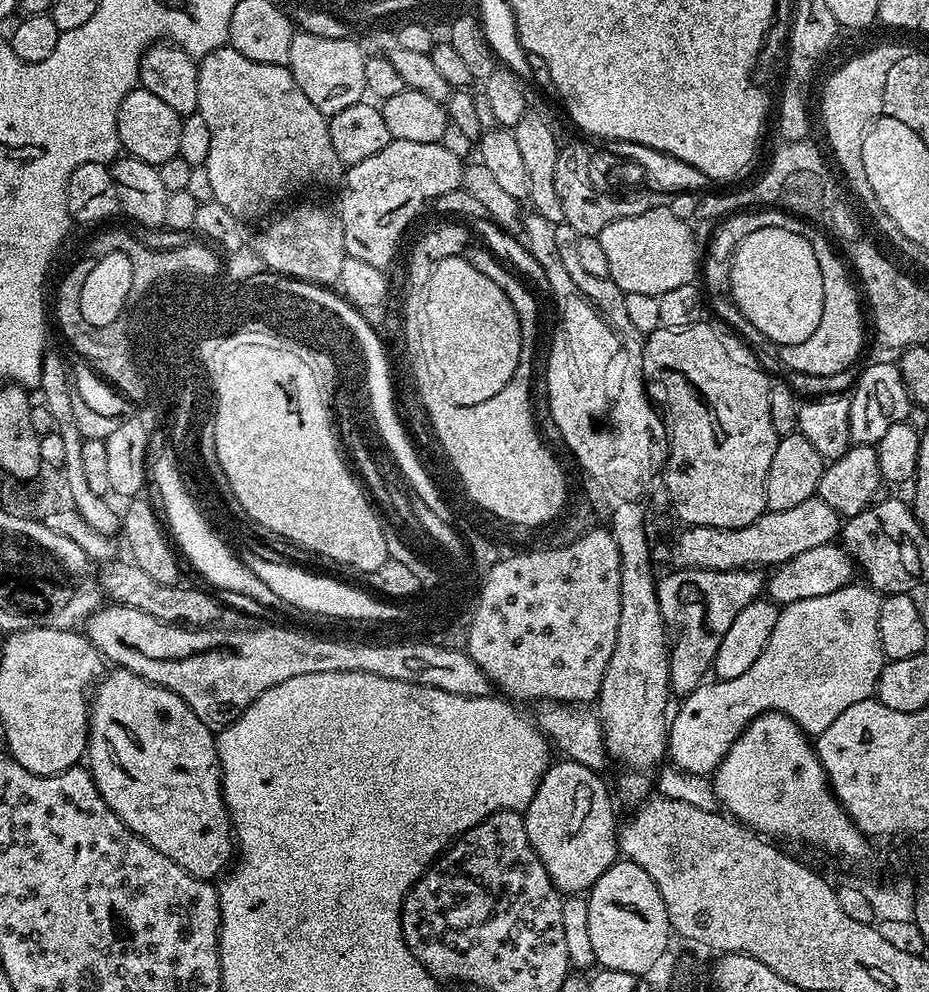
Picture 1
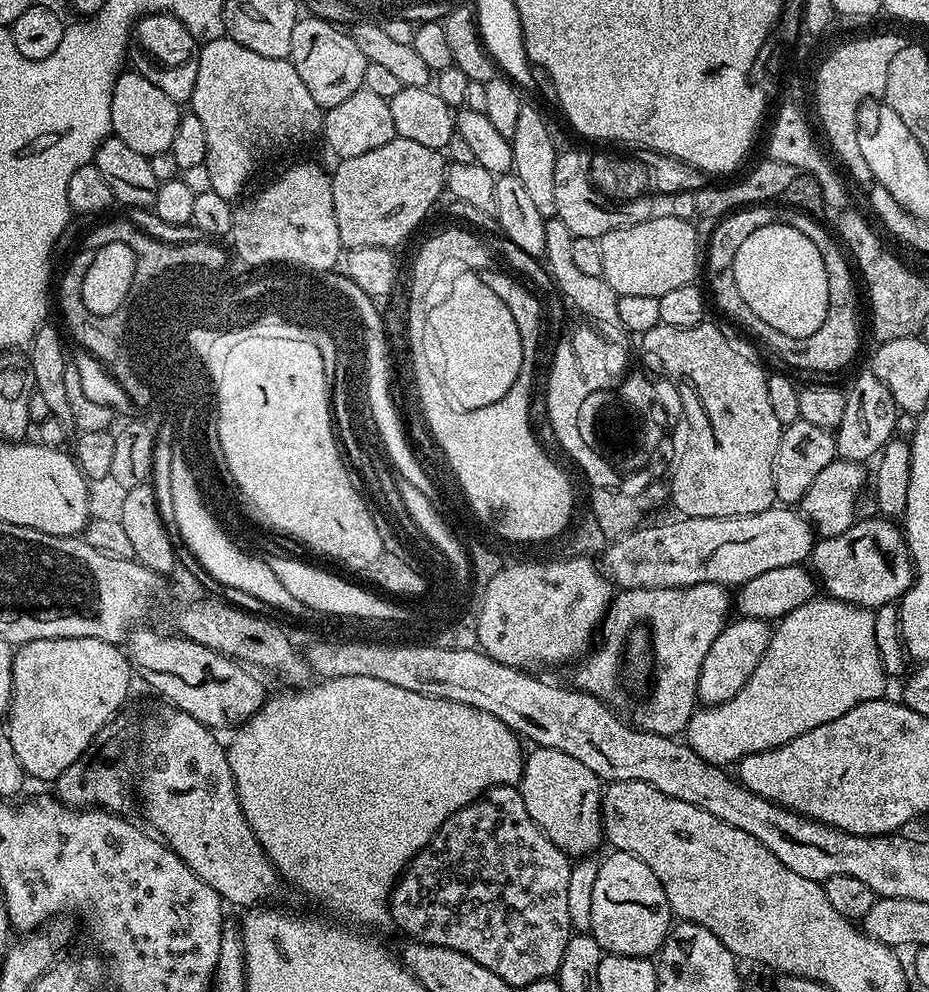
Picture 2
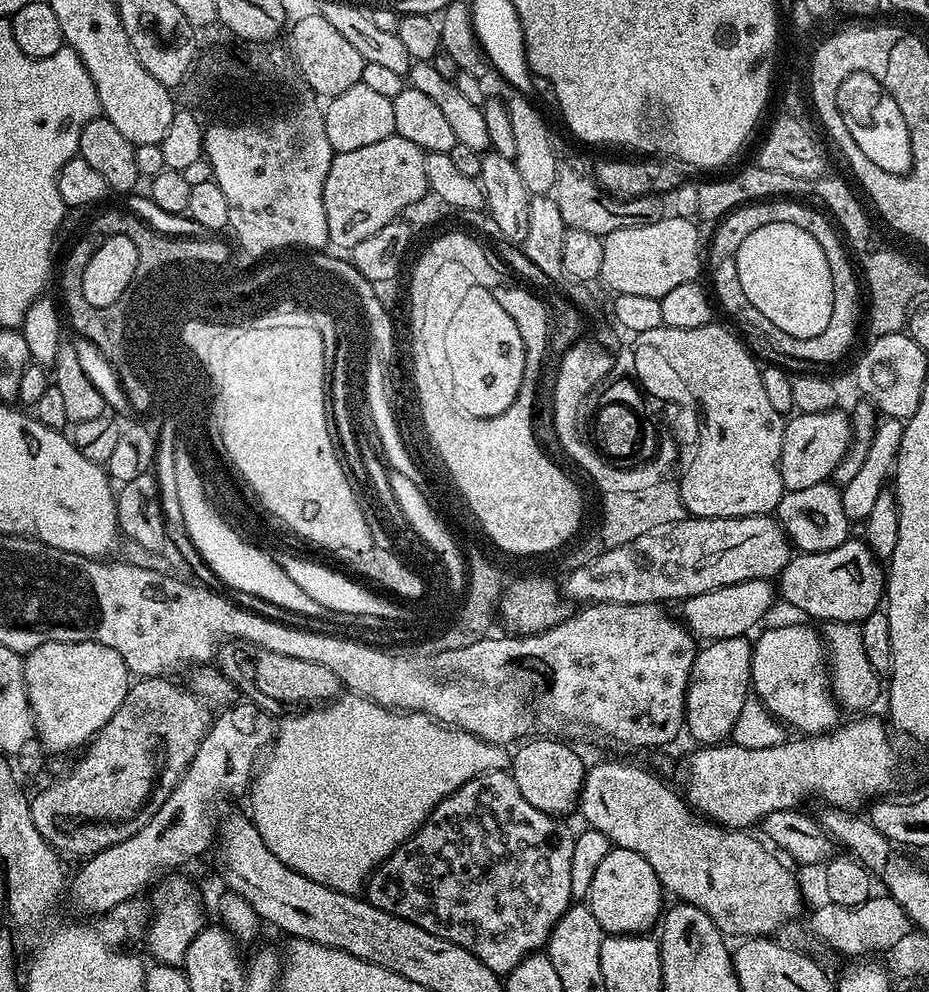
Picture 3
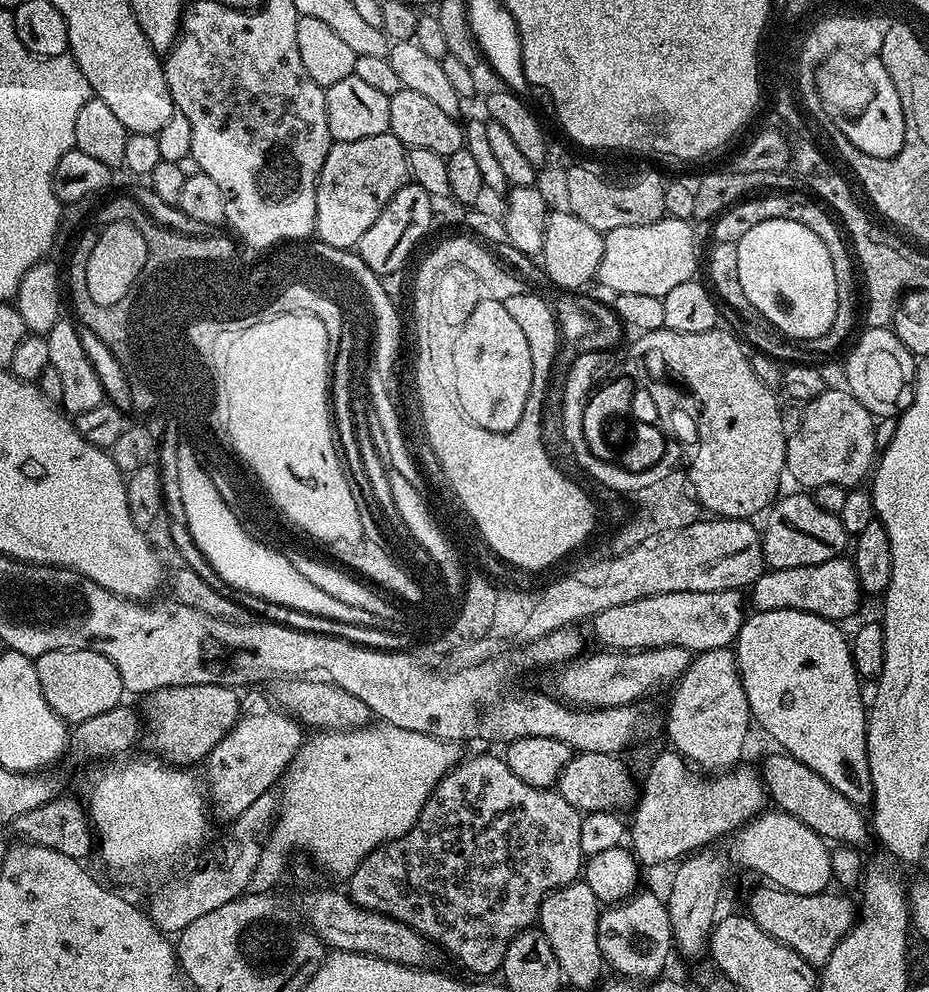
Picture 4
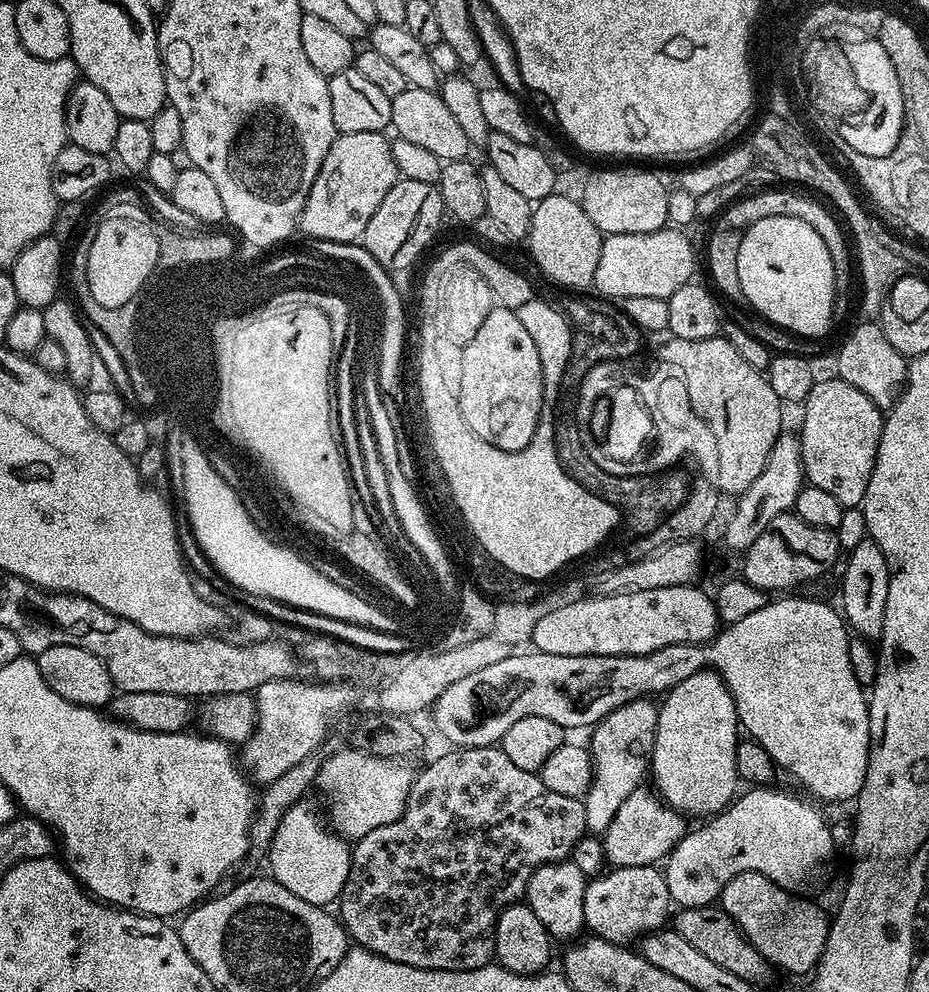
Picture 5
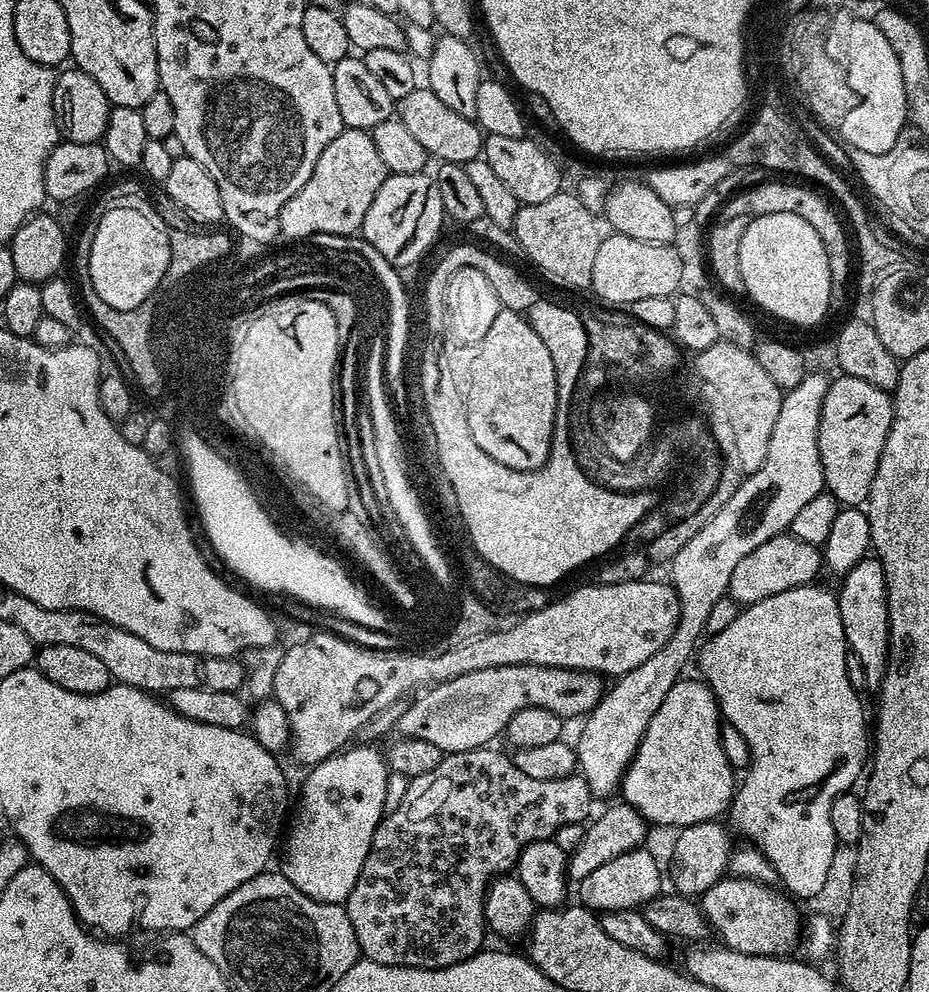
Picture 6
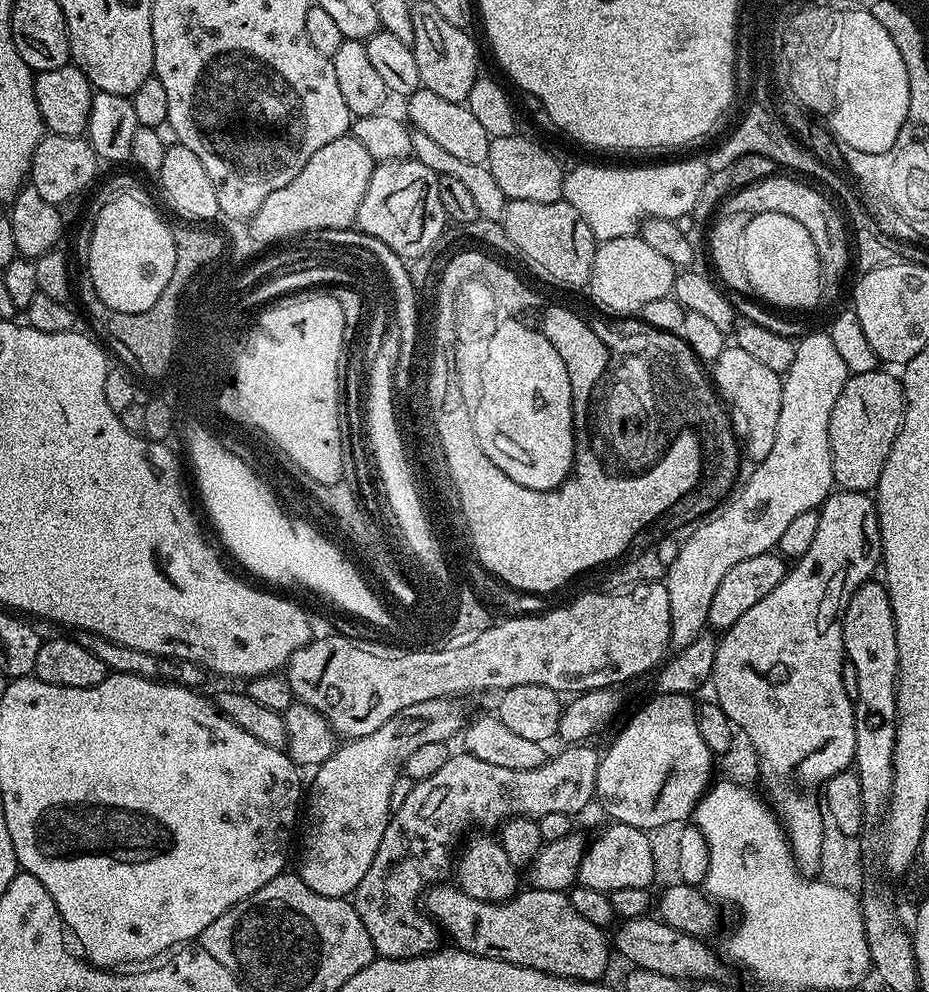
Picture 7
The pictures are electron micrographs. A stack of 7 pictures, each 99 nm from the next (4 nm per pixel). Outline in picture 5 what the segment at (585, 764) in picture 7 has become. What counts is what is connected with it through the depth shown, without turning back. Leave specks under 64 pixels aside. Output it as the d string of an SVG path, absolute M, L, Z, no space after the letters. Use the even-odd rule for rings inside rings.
M498 746L456 748L448 751L452 752L438 757L429 768L415 773L404 813L397 820L386 826L378 826L378 830L370 830L370 834L366 834L351 845L352 865L346 878L346 886L338 901L338 919L344 925L344 931L359 947L390 962L402 962L415 968L465 972L493 963L496 955L495 926L500 912L508 905L517 903L527 893L528 879L534 870L538 870L544 864L571 857L572 848L586 835L586 810L583 799L557 794L540 781L537 773L518 770L518 766L514 766L514 762L510 762L510 758L506 758L506 754Z

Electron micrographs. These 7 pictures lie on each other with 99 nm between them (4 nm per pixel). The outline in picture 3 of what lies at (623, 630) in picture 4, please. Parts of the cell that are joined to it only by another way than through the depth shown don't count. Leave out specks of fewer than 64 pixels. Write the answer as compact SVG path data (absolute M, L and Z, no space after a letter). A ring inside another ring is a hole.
M772 580L738 582L722 586L713 592L703 592L683 601L682 620L688 631L704 642L748 636L751 628L771 610L772 603L777 603L777 600L778 592Z

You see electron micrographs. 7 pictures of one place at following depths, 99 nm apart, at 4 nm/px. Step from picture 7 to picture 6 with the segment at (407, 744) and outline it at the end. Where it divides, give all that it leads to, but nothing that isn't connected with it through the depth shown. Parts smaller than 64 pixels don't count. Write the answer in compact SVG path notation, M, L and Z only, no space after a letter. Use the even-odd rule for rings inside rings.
M537 664L494 666L450 678L421 691L415 697L417 700L405 707L398 732L401 737L409 736L422 738L422 742L434 742L434 746L441 748L445 754L465 752L471 748L491 745L492 739L507 729L510 718L514 718L518 710L538 706L542 710L558 714L561 718L580 718L592 711L605 691L605 677L598 672L551 668ZM348 746L326 758L320 764L313 764L307 769L308 777L300 788L300 801L295 801L296 817L291 817L290 827L286 832L288 845L284 848L284 876L302 894L327 904L344 904L350 890L354 890L354 882L358 882L358 874L366 862L366 854L370 854L370 846L374 838L374 830L386 815L386 786L390 779L390 769L383 751L376 746Z

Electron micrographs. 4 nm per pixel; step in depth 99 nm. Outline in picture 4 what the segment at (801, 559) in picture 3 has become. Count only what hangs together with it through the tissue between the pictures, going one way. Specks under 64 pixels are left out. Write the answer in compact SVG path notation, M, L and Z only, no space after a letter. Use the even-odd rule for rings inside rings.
M844 556L822 562L818 566L790 566L790 570L768 568L751 584L751 592L750 604L755 611L769 612L789 608L802 610L806 614L818 614L833 622L844 622L847 616L854 615L862 599L856 568L851 559Z

